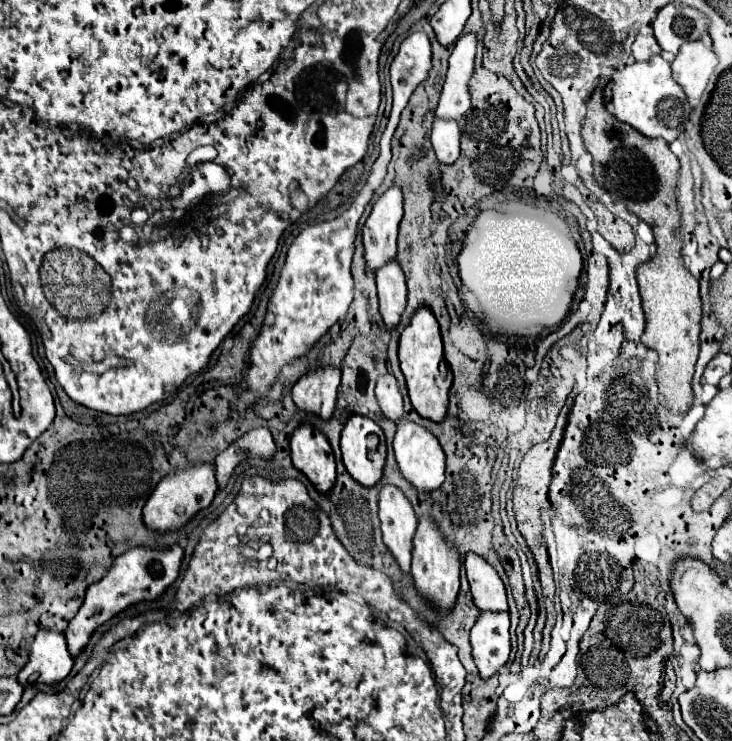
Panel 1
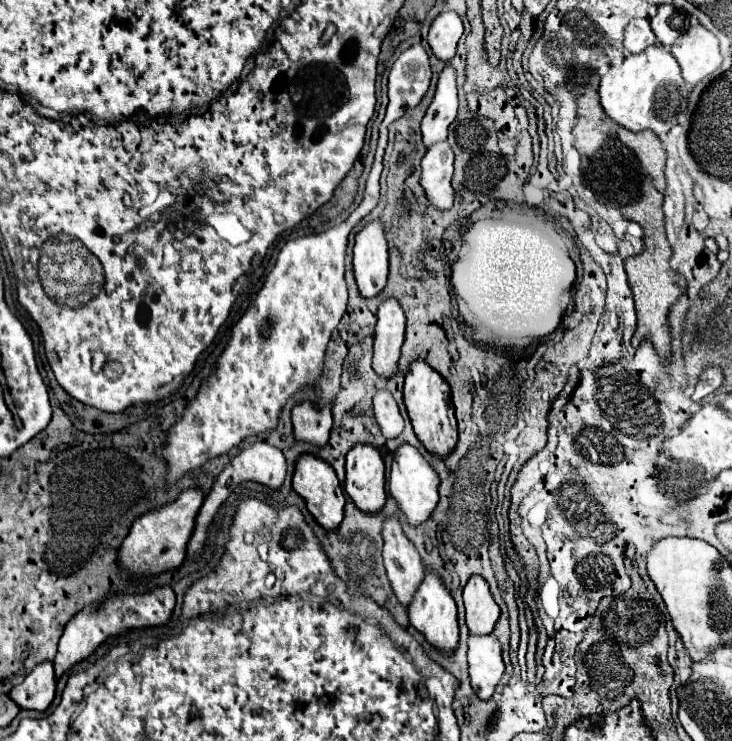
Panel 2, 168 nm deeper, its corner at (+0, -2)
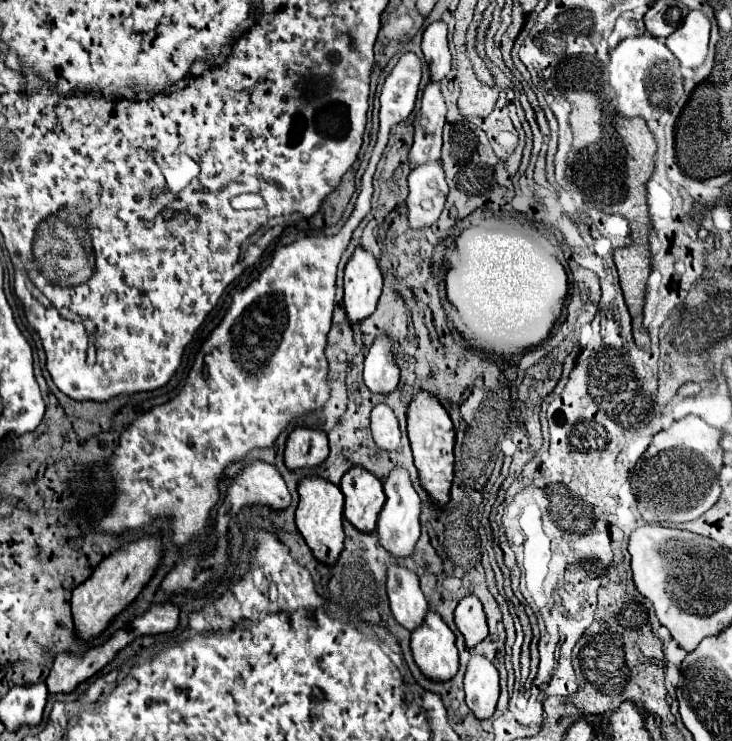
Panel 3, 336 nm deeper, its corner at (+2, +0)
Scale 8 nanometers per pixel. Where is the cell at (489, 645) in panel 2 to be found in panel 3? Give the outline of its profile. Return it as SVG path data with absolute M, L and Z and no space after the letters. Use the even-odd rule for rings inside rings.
M474 655L470 659L464 675L464 693L464 701L476 719L488 719L494 715L500 695L498 671L486 657Z

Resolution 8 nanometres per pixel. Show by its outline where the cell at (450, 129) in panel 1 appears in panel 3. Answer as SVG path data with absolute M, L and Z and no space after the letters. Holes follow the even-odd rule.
M440 161L420 165L408 175L408 225L412 229L426 229L434 225L444 209L448 185Z

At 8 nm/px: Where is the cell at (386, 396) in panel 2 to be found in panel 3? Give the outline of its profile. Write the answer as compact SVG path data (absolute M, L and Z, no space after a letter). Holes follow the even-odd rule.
M378 403L370 415L370 431L374 443L384 451L394 451L400 445L400 429L398 419L392 409L384 403Z

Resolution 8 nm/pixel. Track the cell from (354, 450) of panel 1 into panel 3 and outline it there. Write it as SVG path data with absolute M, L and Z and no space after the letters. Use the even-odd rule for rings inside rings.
M352 467L340 483L344 493L344 517L358 531L372 533L376 529L376 517L384 505L382 483L366 469Z

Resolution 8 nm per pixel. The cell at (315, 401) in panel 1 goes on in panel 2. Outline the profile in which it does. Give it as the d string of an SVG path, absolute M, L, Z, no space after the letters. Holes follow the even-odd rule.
M304 401L292 409L292 423L294 423L294 435L298 441L324 445L332 429L330 405L318 409L310 401Z

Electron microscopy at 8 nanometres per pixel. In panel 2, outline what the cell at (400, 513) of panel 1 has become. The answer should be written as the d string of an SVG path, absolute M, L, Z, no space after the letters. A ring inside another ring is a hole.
M386 517L382 537L384 537L384 567L388 579L400 603L408 605L412 601L416 585L420 585L420 579L424 577L422 559L414 543L402 531L400 519Z

